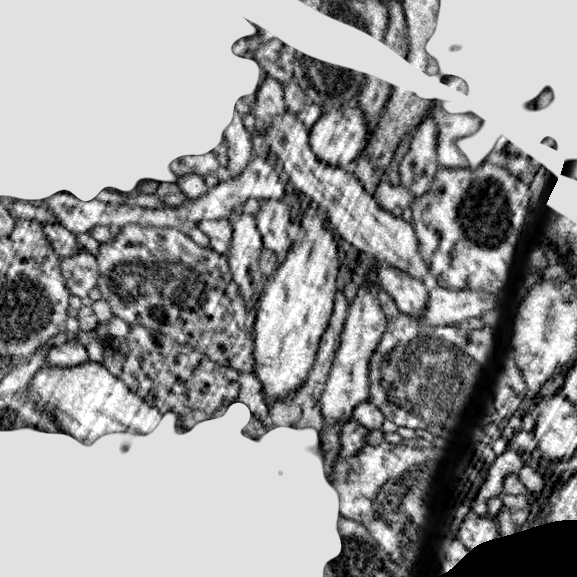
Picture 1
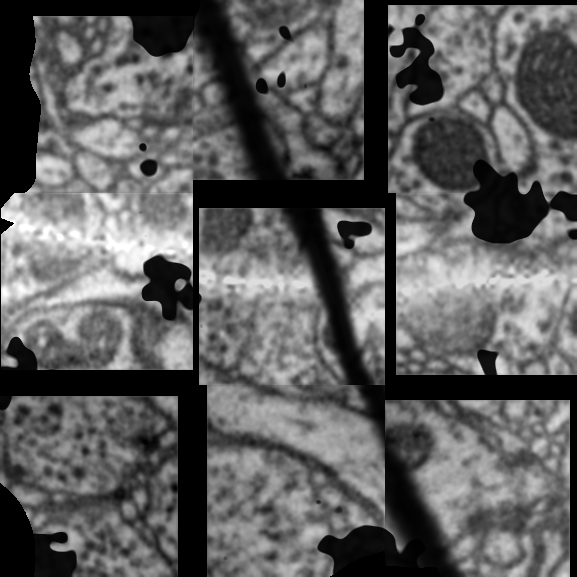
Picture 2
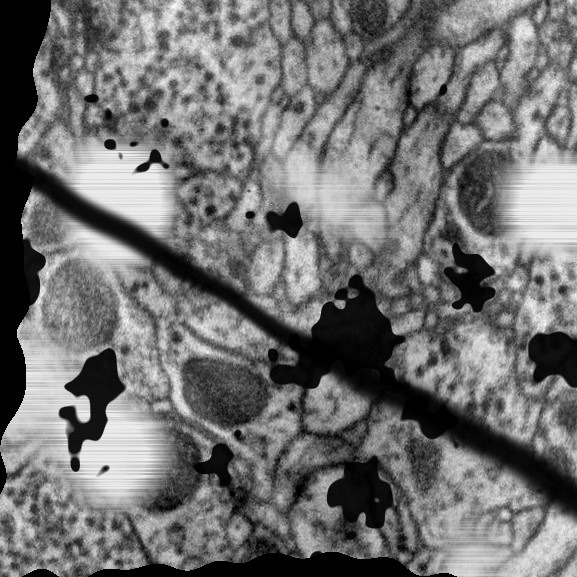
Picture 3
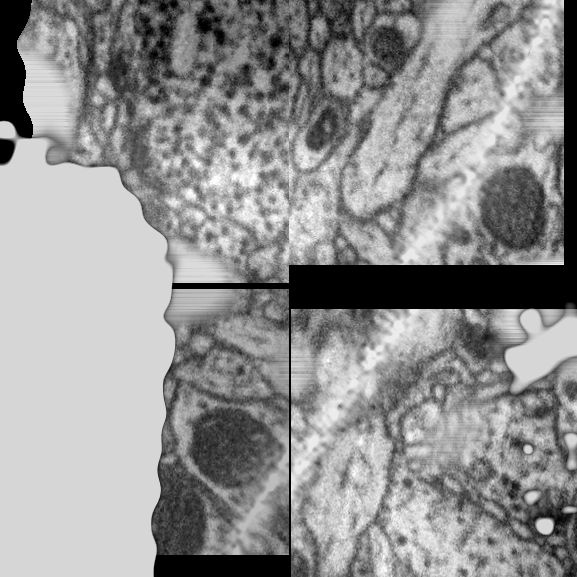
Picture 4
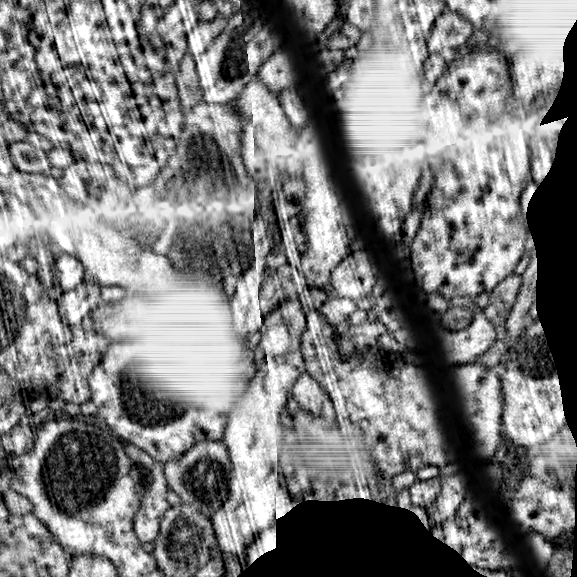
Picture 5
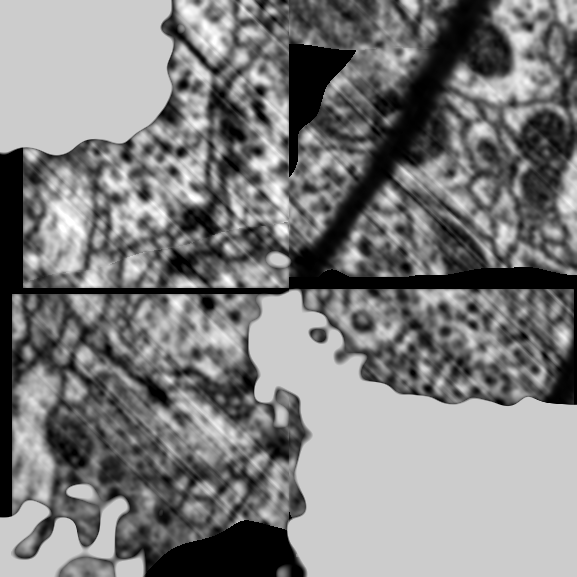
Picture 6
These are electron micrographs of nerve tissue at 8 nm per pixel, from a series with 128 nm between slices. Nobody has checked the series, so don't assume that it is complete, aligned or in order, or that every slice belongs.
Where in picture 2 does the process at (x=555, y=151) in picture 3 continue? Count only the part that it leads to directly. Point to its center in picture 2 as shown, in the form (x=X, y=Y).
(x=514, y=142)

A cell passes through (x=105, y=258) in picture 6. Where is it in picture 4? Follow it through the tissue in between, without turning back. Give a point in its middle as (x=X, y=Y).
(x=425, y=425)

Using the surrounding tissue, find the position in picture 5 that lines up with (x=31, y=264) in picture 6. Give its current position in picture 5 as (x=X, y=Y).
(x=295, y=252)

